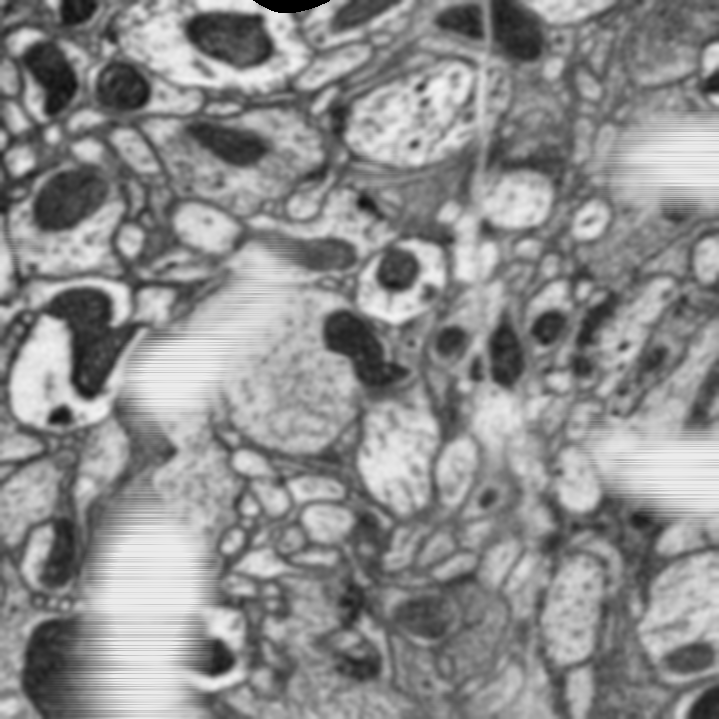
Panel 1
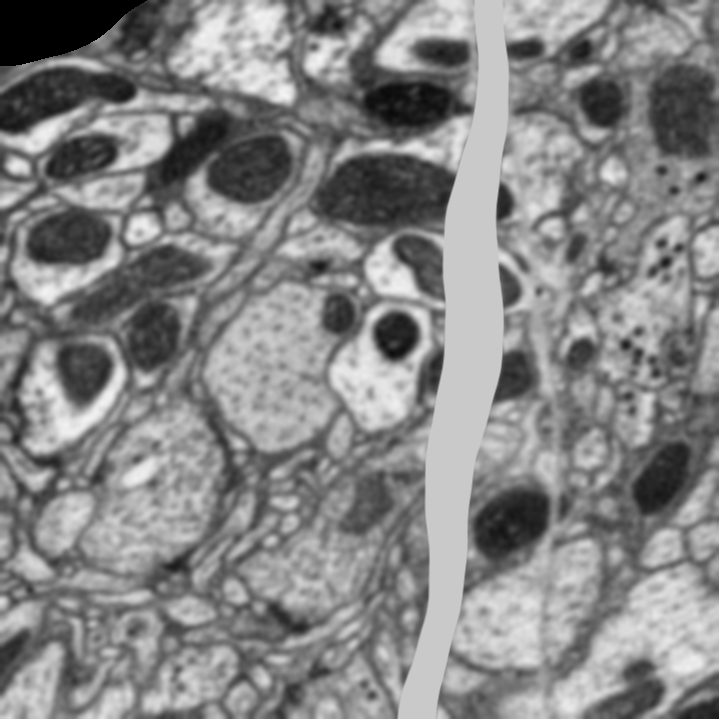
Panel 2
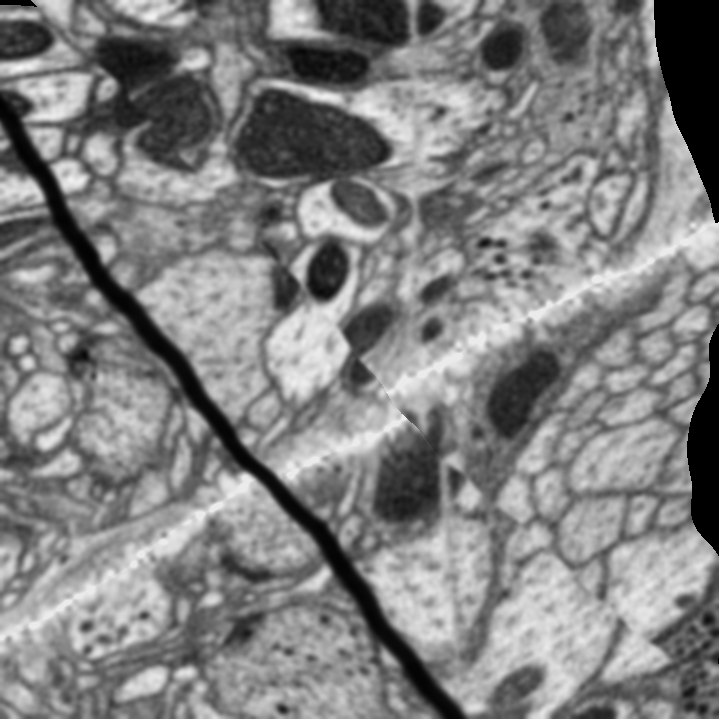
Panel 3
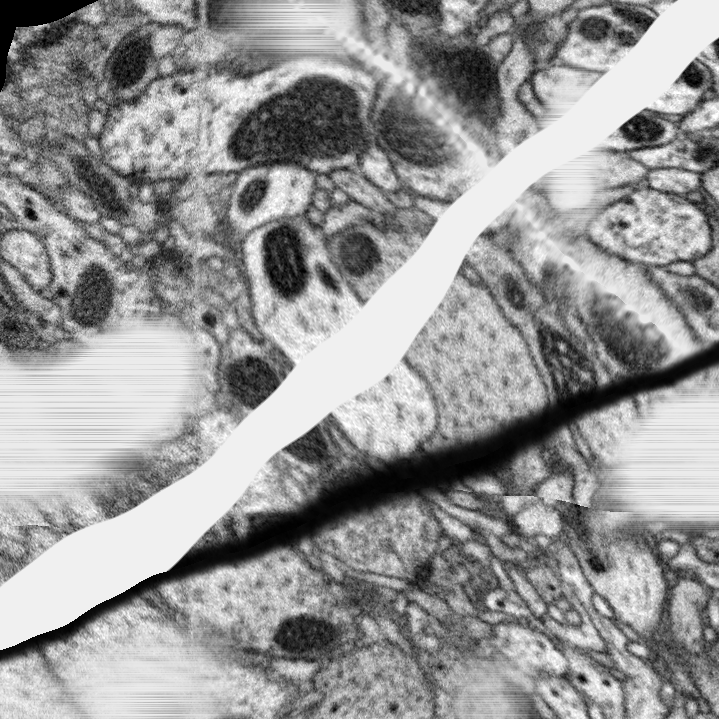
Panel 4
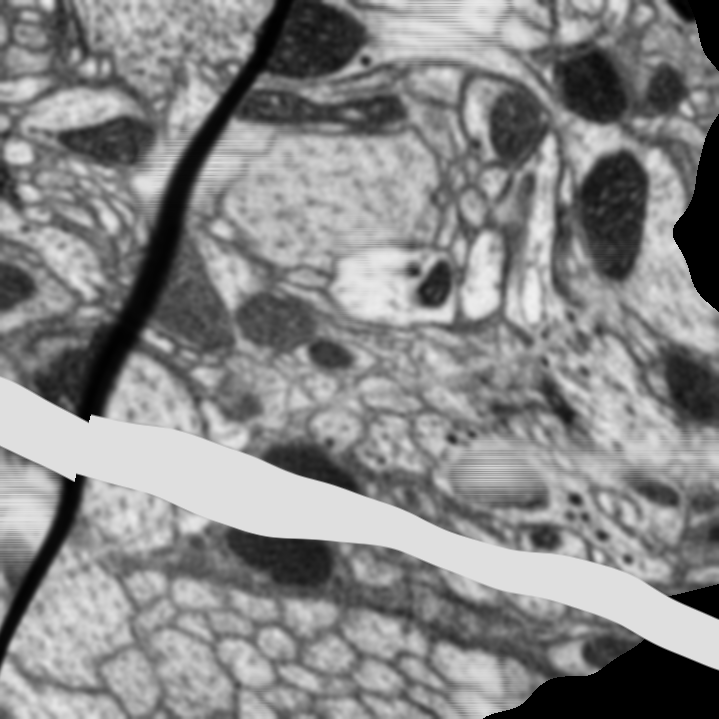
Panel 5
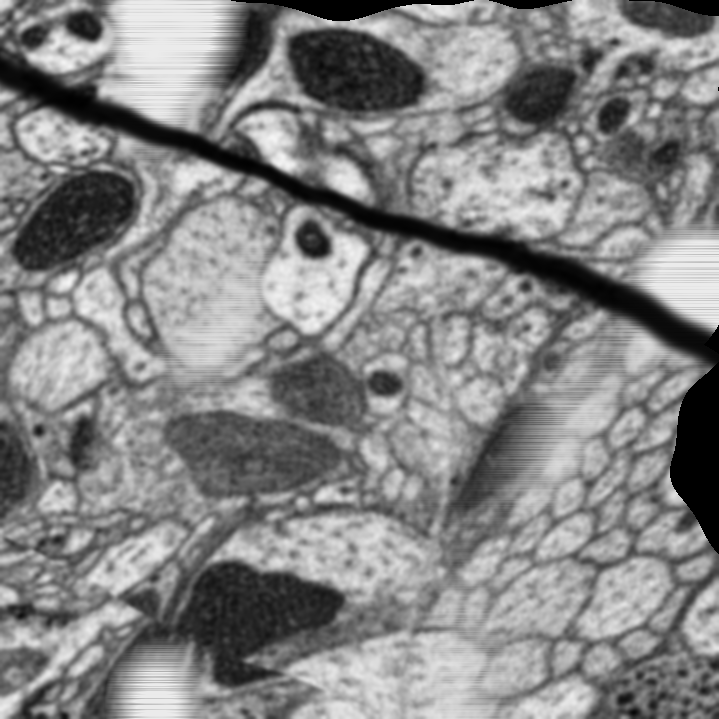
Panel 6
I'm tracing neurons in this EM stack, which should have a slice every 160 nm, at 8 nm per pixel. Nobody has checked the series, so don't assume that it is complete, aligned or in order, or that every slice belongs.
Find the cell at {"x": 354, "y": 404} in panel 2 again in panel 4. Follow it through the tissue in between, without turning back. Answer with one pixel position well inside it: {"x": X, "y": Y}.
{"x": 296, "y": 296}

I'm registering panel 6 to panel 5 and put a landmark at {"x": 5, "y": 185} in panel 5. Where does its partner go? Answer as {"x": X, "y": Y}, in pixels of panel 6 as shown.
{"x": 49, "y": 621}

